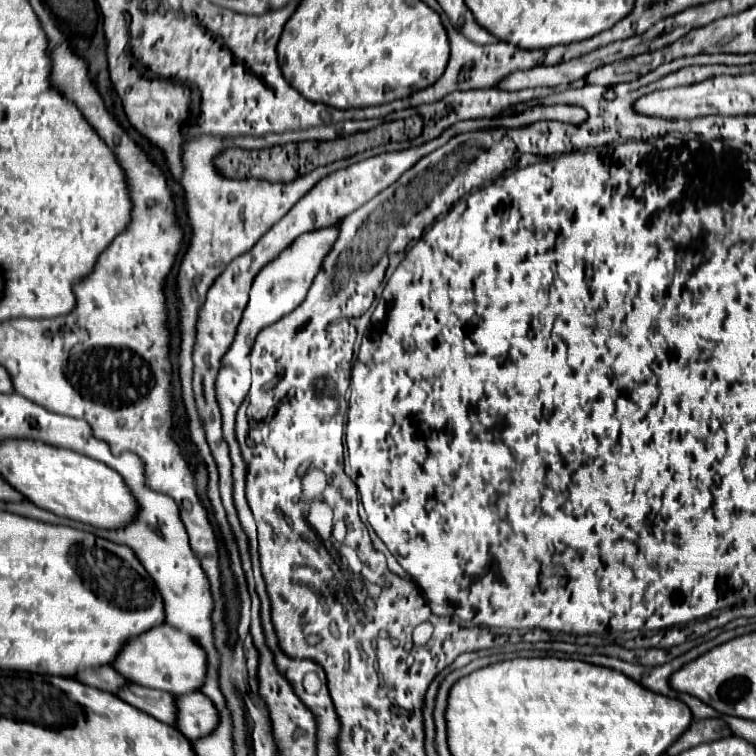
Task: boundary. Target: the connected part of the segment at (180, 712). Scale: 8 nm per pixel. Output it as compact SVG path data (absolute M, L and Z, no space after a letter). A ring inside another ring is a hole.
M199 691L175 695L175 707L177 707L175 729L183 733L189 741L197 741L199 737L211 733L211 729L215 729L219 721L217 709Z

